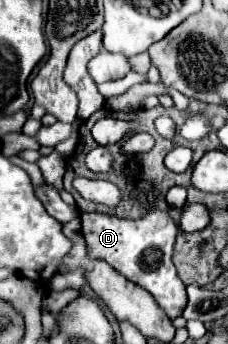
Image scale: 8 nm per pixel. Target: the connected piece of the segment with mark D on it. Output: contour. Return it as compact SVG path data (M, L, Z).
M151 211L137 221L127 221L103 213L85 213L81 215L81 233L87 243L89 259L103 259L117 273L147 289L155 297L157 305L167 313L167 317L175 319L183 313L187 305L187 293L185 283L179 279L177 269L171 261L177 225L169 217L169 213Z

